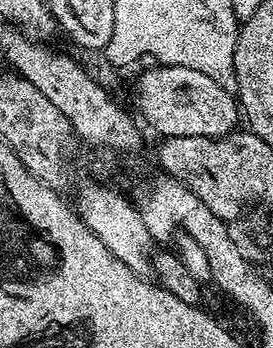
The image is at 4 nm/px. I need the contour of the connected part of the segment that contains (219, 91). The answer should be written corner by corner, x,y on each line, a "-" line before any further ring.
165,65
151,66
151,71
146,71
138,79
134,91
138,94
137,114
146,118
146,123
154,131
159,131
159,136
171,139
172,137
210,137
218,139
235,130
240,123
240,104
231,92
225,91
212,77
204,77
204,73
196,73
196,69
183,67
167,67

